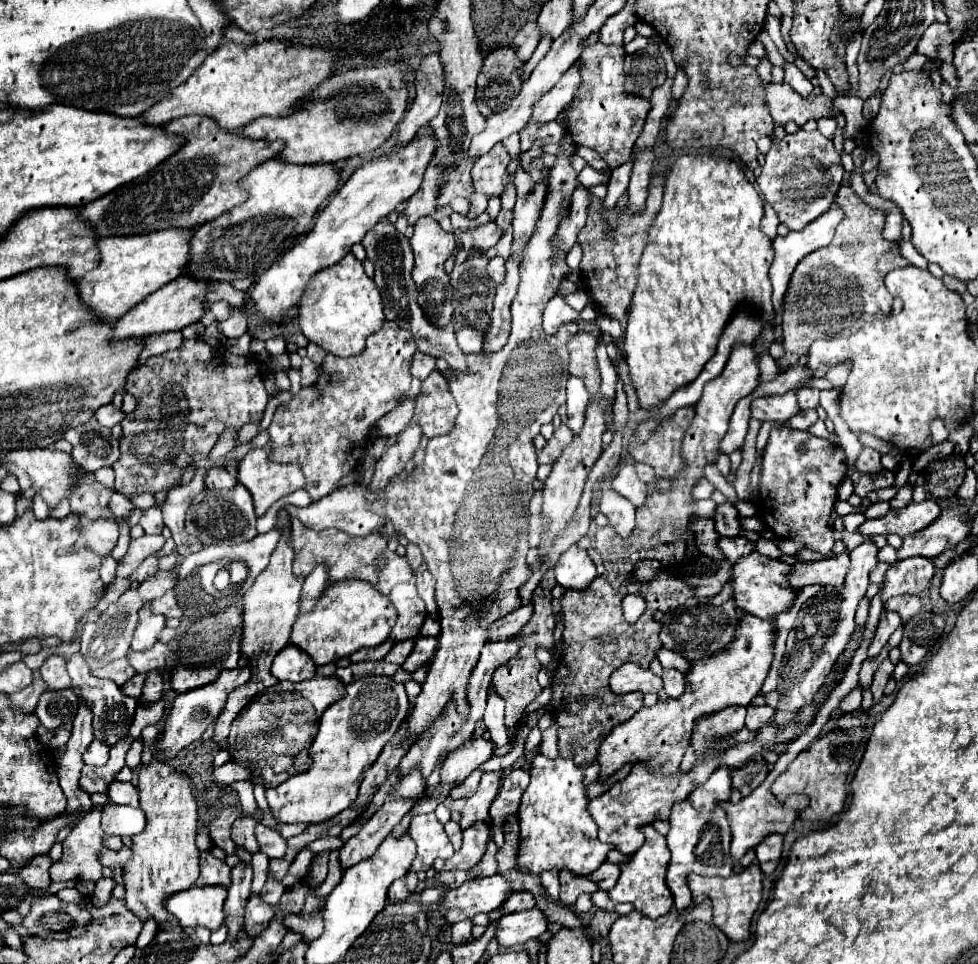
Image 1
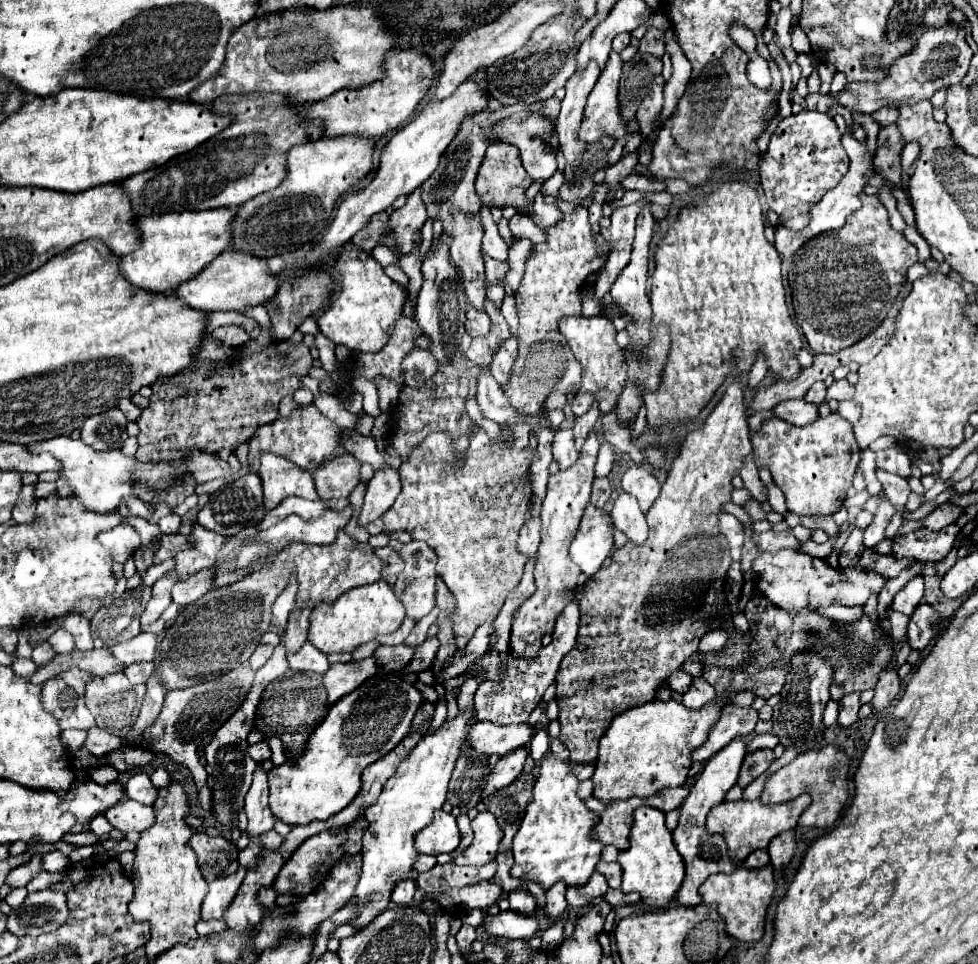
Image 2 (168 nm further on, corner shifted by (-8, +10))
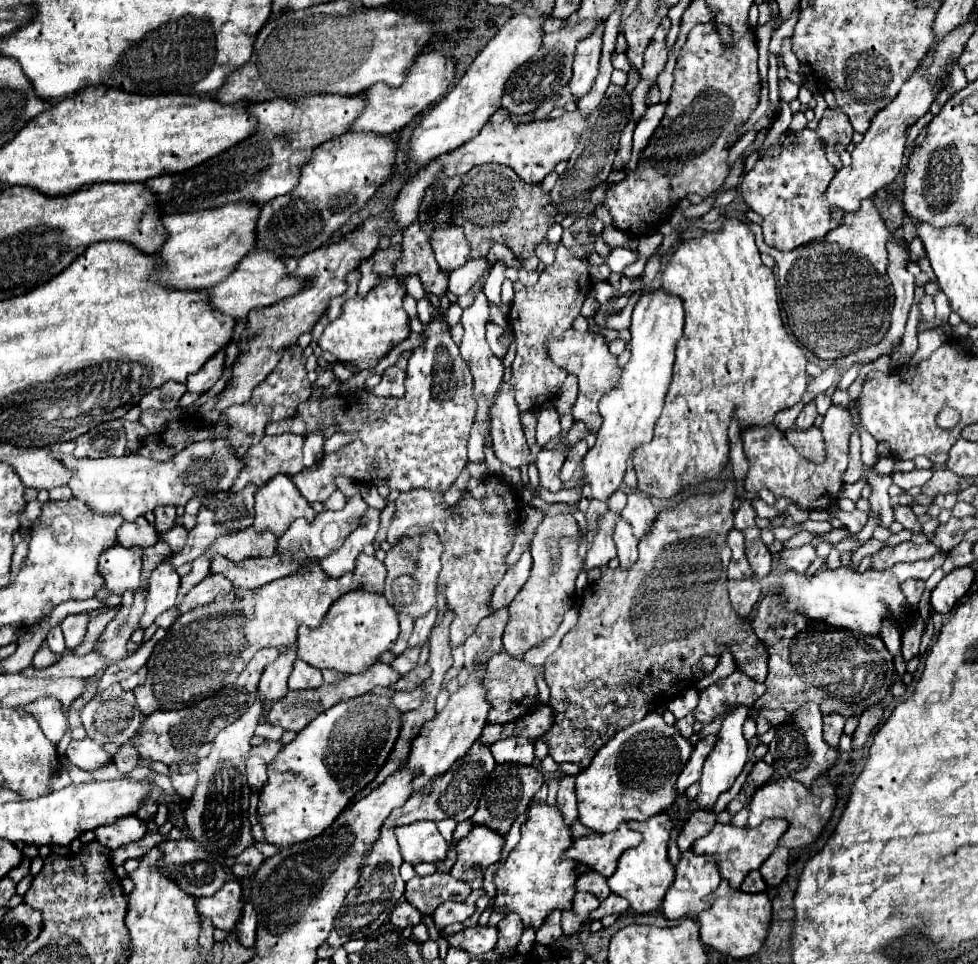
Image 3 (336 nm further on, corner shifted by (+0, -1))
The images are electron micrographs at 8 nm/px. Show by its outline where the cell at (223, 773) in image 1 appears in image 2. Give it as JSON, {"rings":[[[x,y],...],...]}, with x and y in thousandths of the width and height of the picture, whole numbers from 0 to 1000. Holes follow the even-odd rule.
{"rings":[[[266,769],[266,771],[262,771],[262,773],[256,773],[256,779],[254,779],[254,781],[258,783],[258,787],[260,787],[262,791],[268,791],[268,789],[272,789],[272,787],[278,785],[278,779],[276,779],[276,775],[274,775],[272,769]]]}

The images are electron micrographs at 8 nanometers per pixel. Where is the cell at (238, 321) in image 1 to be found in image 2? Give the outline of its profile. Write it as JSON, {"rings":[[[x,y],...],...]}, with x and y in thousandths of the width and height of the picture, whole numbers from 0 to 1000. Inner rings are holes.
{"rings":[[[235,337],[235,339],[223,339],[217,343],[217,350],[225,356],[225,358],[233,358],[233,360],[245,360],[249,358],[256,350],[247,339]]]}

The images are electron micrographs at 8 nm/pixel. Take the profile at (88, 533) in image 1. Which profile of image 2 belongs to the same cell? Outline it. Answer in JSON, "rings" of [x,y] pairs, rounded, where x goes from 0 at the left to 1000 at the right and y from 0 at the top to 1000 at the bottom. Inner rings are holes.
{"rings":[[[121,545],[108,553],[102,553],[100,561],[110,570],[112,578],[119,584],[129,584],[145,567],[143,555],[135,545]]]}

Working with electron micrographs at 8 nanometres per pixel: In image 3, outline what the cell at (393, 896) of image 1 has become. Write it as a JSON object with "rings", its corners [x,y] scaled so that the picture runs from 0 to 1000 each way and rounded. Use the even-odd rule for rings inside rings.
{"rings":[[[409,936],[403,944],[401,944],[401,950],[399,950],[399,956],[405,961],[405,963],[415,963],[415,961],[423,961],[423,959],[429,959],[434,952],[431,946],[425,946],[425,942],[421,942],[421,938],[417,936]]]}

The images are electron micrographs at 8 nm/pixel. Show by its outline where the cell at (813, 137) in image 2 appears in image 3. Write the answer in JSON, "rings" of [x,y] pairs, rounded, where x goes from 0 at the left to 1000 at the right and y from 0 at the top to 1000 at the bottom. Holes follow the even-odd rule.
{"rings":[[[822,135],[816,147],[806,143],[806,149],[783,156],[773,172],[761,180],[757,199],[761,210],[781,226],[779,239],[785,255],[806,261],[849,241],[849,216],[843,199],[853,180],[855,176],[845,166],[843,147],[828,135]]]}

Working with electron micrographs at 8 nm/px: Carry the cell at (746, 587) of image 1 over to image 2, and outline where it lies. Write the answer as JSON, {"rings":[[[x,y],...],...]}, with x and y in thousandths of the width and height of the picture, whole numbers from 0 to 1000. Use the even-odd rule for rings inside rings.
{"rings":[[[800,570],[796,574],[777,574],[771,582],[773,607],[781,619],[785,619],[793,630],[804,634],[818,632],[838,632],[851,626],[859,626],[863,630],[883,630],[892,615],[900,615],[906,601],[890,590],[867,588],[853,590],[845,580],[830,578],[826,574],[816,574],[812,570]]]}

